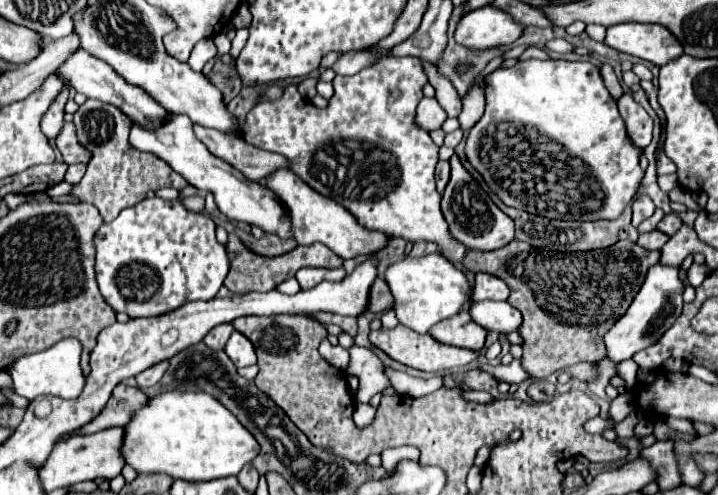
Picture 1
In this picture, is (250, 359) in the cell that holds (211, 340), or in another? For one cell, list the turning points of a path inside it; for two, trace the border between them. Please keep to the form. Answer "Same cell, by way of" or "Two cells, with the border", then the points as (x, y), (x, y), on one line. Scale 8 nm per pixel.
Two cells, with the border (224, 350), (224, 347), (226, 346), (228, 339), (230, 339), (232, 333), (235, 330)

